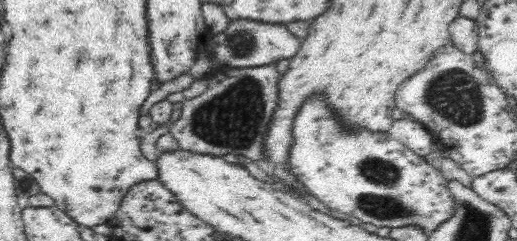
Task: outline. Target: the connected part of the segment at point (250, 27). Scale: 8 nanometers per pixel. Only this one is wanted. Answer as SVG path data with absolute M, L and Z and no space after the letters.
M232 21L224 32L209 35L209 39L217 60L221 64L229 64L236 68L266 66L282 58L292 58L300 50L300 40L292 36L286 26L266 22Z

